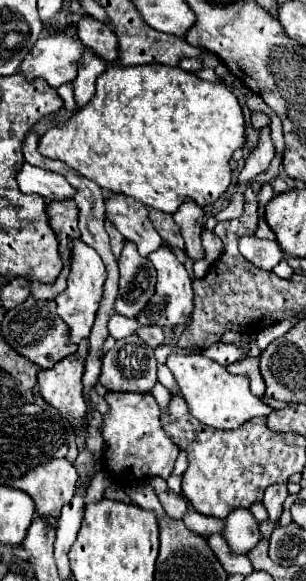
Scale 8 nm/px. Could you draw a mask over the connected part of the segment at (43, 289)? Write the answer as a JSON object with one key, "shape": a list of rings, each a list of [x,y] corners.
{"shape":[[[64,260],[64,268],[58,276],[58,280],[54,284],[40,284],[40,282],[30,282],[30,292],[34,298],[38,300],[54,300],[64,288],[66,288],[66,278],[70,272],[70,264],[68,260]]]}

